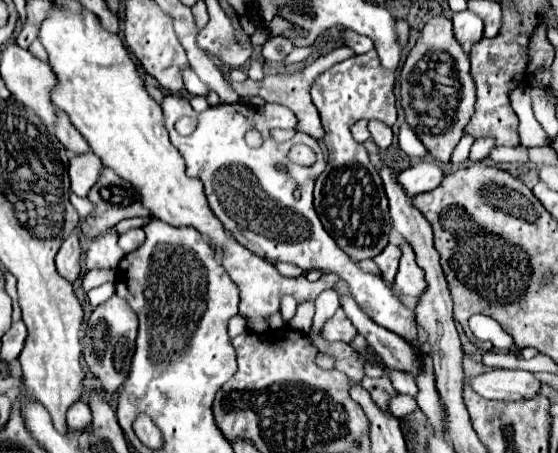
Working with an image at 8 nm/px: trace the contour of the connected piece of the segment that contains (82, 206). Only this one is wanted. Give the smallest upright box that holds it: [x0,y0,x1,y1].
[70,194,94,218]

